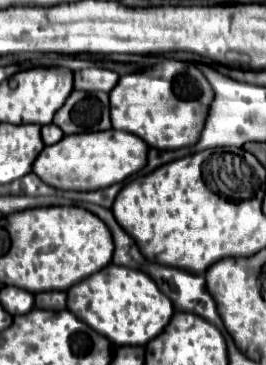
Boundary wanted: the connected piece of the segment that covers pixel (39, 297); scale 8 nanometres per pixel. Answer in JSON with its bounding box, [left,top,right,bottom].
[34,292,66,308]

